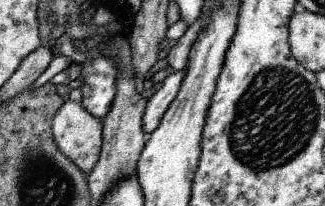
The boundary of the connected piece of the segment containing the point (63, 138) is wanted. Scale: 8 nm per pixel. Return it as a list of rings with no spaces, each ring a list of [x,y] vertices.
[[[67,101],[62,104],[62,108],[54,116],[53,131],[54,139],[62,152],[70,157],[72,161],[83,172],[91,172],[98,164],[102,152],[102,119],[93,116],[87,109],[76,101]]]

